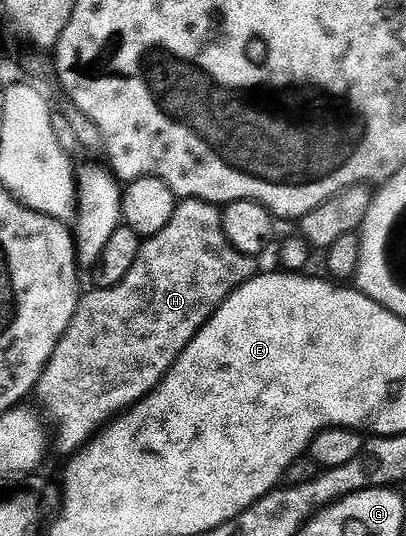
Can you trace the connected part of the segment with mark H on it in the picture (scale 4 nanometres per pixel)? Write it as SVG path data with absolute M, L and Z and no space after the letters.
M183 199L177 205L172 214L172 218L168 222L168 226L164 226L164 230L160 230L154 236L147 236L143 239L142 248L138 252L136 262L132 266L132 270L128 270L128 274L115 288L95 287L95 292L90 292L81 297L78 301L78 309L72 318L72 322L68 326L68 330L60 338L60 342L56 346L56 350L52 354L52 358L46 363L46 368L42 372L42 376L38 379L36 389L36 397L42 403L42 408L48 415L54 419L54 436L52 432L52 444L59 448L66 455L66 458L73 457L75 453L86 447L103 428L107 427L123 410L129 409L138 403L139 400L149 396L151 392L157 388L159 382L166 377L170 367L177 362L180 354L190 345L203 326L214 317L214 311L227 300L228 297L236 291L241 284L247 284L253 276L259 275L259 261L252 256L240 254L240 250L236 250L232 246L232 242L228 242L228 238L224 234L224 226L222 225L221 211L215 205L209 204L206 200L187 200Z

